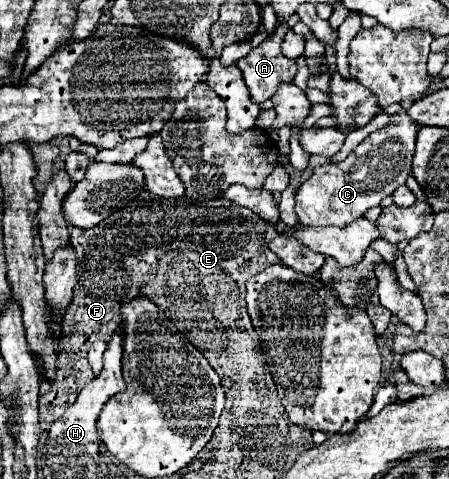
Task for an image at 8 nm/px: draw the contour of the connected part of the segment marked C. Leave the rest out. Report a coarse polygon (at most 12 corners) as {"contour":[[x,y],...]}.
{"contour":[[405,110],[295,194],[303,226],[347,226],[405,184]]}

